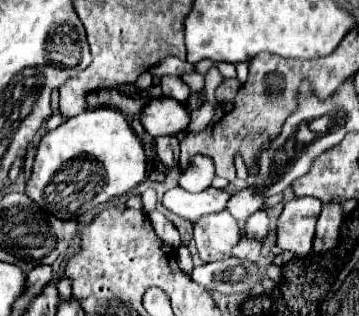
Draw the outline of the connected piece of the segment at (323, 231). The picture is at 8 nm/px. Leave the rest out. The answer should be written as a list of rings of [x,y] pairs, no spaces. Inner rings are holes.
[[[338,203],[324,205],[318,225],[316,225],[316,239],[314,239],[314,249],[312,249],[314,255],[328,253],[336,247],[340,223],[342,223],[342,205]]]

